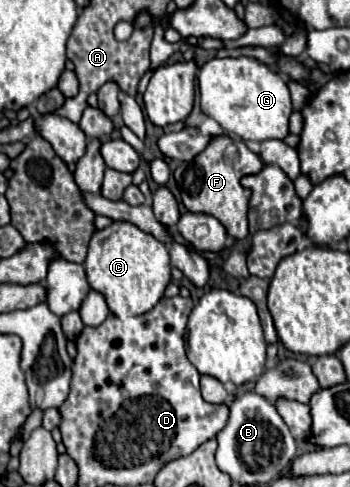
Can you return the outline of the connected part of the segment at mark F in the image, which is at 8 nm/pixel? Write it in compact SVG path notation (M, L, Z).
M227 136L213 138L213 144L209 144L209 148L205 148L205 152L201 152L191 162L179 164L177 170L173 172L173 176L175 176L175 182L181 190L181 202L185 204L185 208L189 212L201 212L201 214L215 216L223 224L223 228L227 230L229 236L243 240L249 236L249 230L247 230L249 190L241 188L239 180L241 180L241 176L259 172L263 168L263 162L243 142L237 142L237 154L235 154L237 158L231 162L225 156L225 150L229 144L233 144L233 140Z

